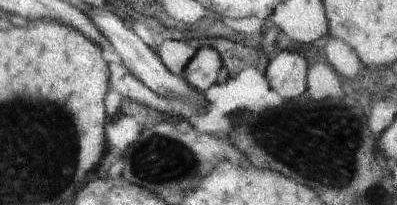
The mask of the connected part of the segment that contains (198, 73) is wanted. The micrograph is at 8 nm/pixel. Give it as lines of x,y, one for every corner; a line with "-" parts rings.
202,47
185,66
182,74
191,87
203,93
216,82
221,69
223,66
218,52
213,48

